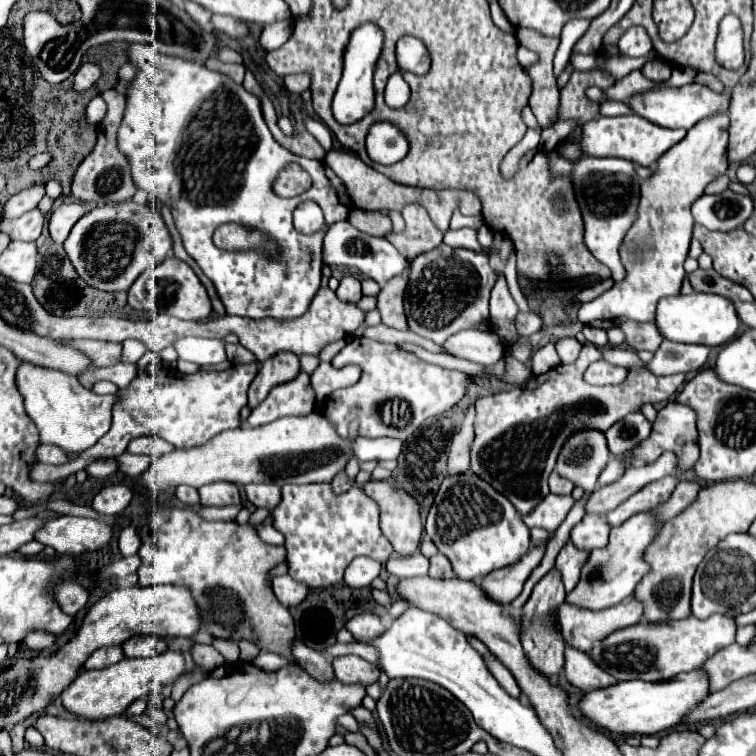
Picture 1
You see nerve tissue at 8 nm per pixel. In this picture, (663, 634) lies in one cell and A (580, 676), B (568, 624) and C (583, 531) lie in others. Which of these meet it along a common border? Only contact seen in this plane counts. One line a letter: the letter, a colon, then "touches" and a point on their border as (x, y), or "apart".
A: touches (600, 667)
B: touches (611, 633)
C: apart

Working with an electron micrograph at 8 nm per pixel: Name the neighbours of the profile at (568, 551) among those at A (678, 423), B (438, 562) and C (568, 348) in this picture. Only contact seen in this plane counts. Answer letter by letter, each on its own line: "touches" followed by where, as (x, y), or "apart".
A: apart
B: apart
C: apart

